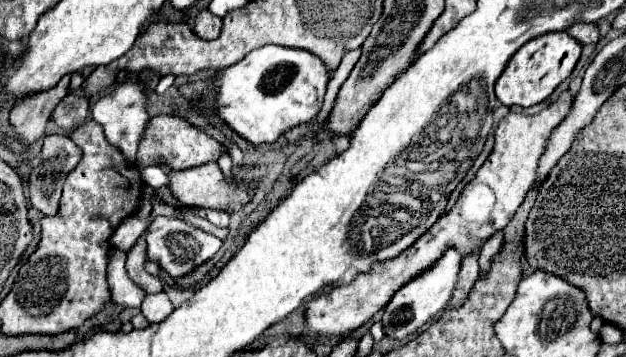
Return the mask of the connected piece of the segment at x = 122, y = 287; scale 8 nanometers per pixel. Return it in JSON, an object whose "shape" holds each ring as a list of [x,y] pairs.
{"shape":[[[112,249],[110,269],[108,269],[108,283],[112,289],[112,301],[116,305],[124,305],[124,307],[140,307],[146,293],[126,275],[124,263],[126,263],[126,253],[122,253],[120,249]]]}

